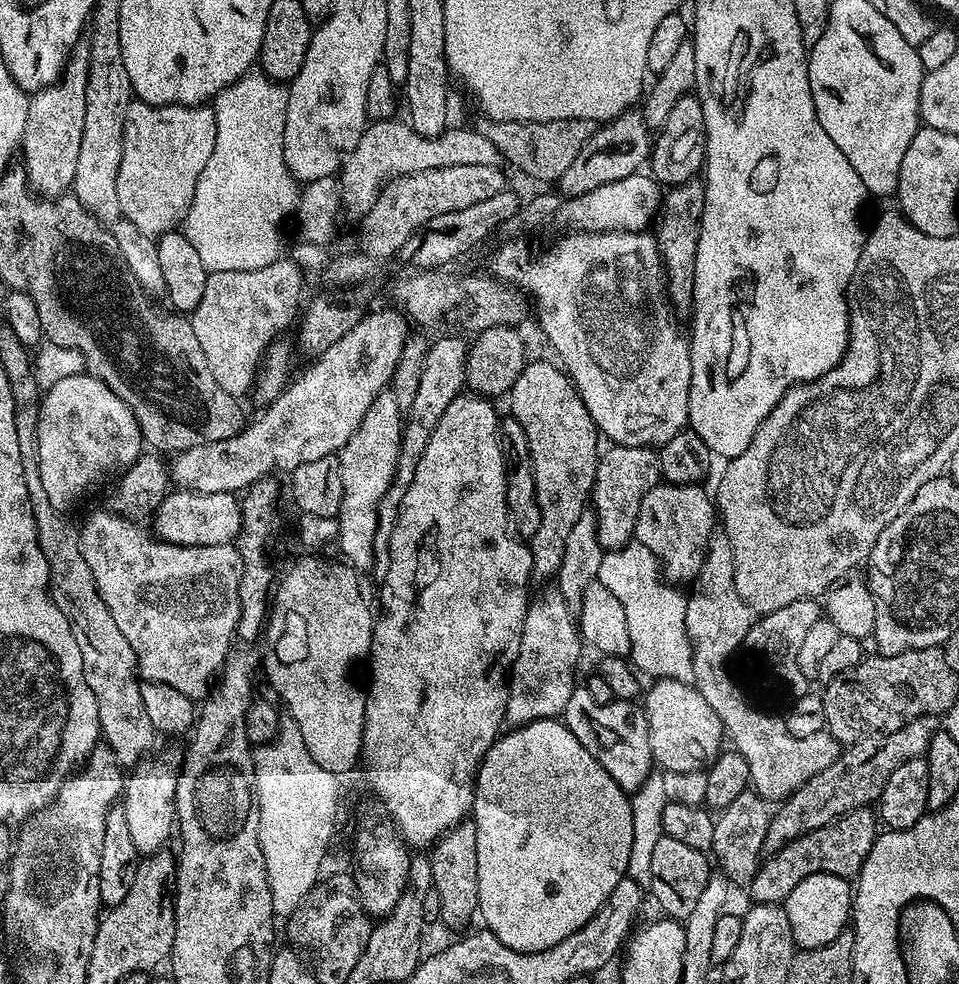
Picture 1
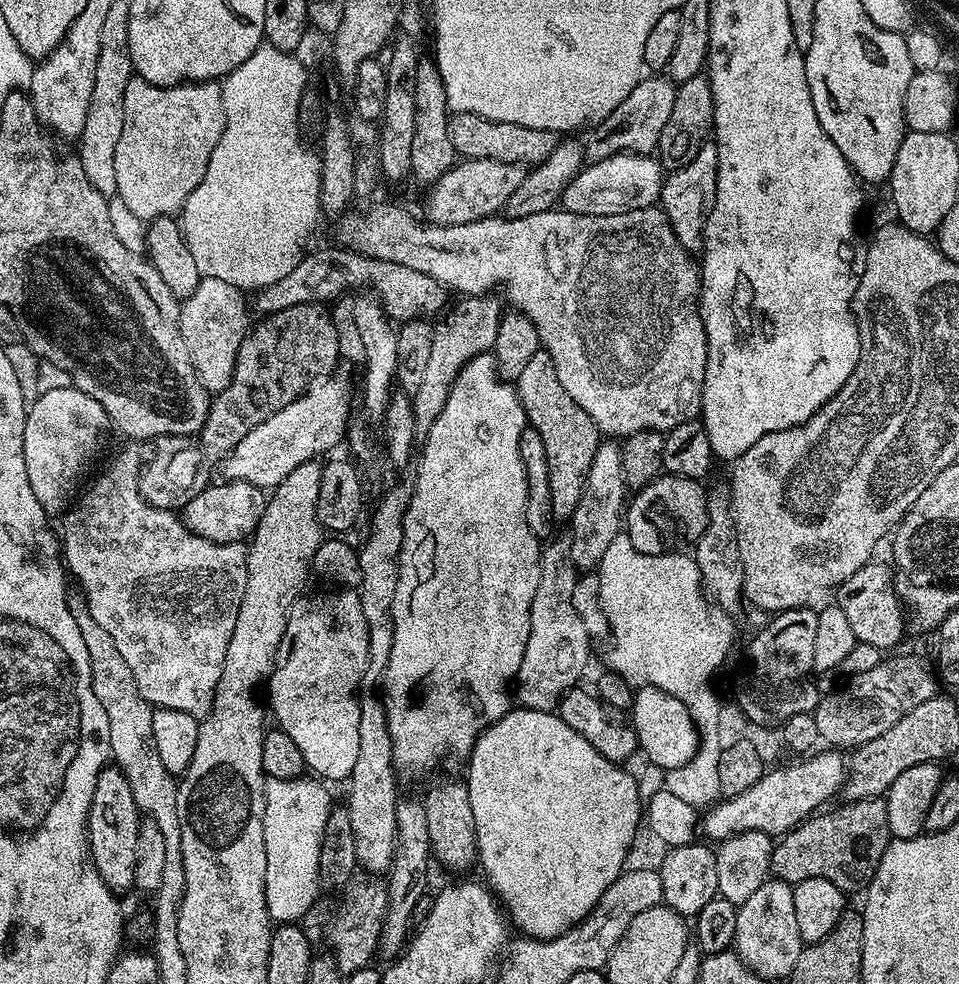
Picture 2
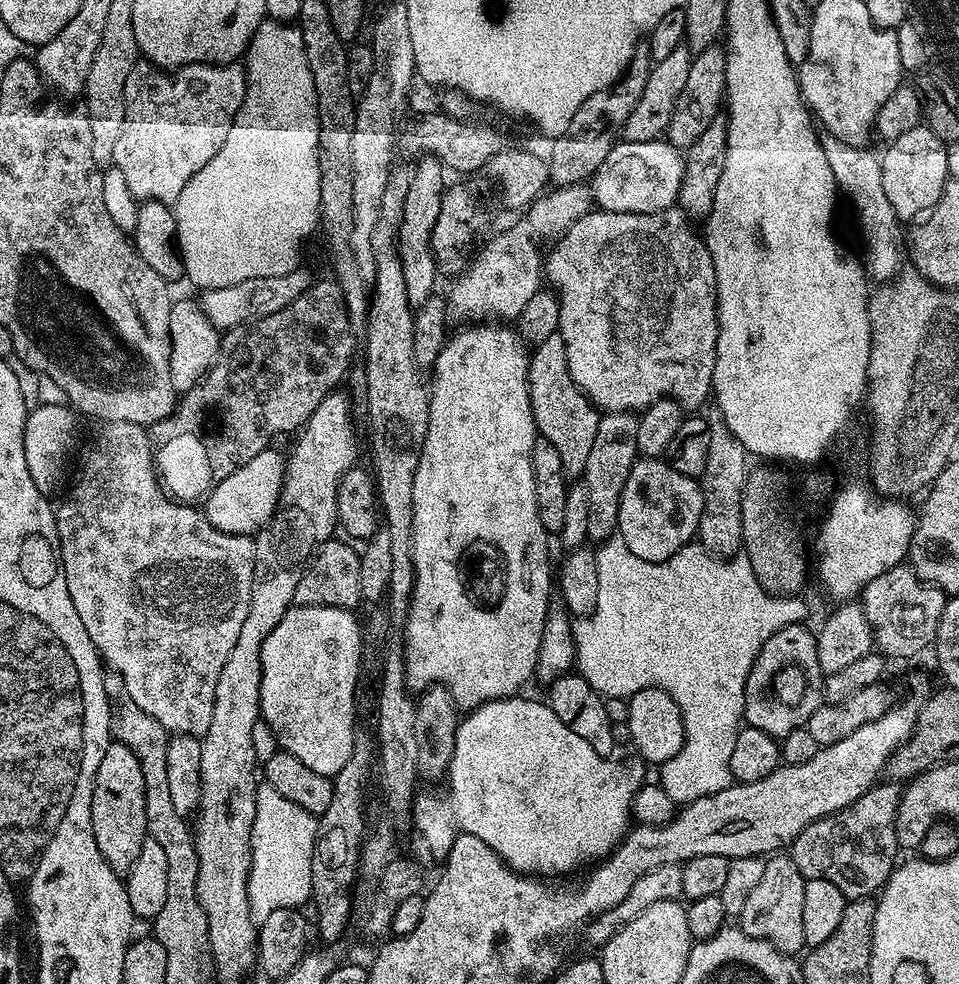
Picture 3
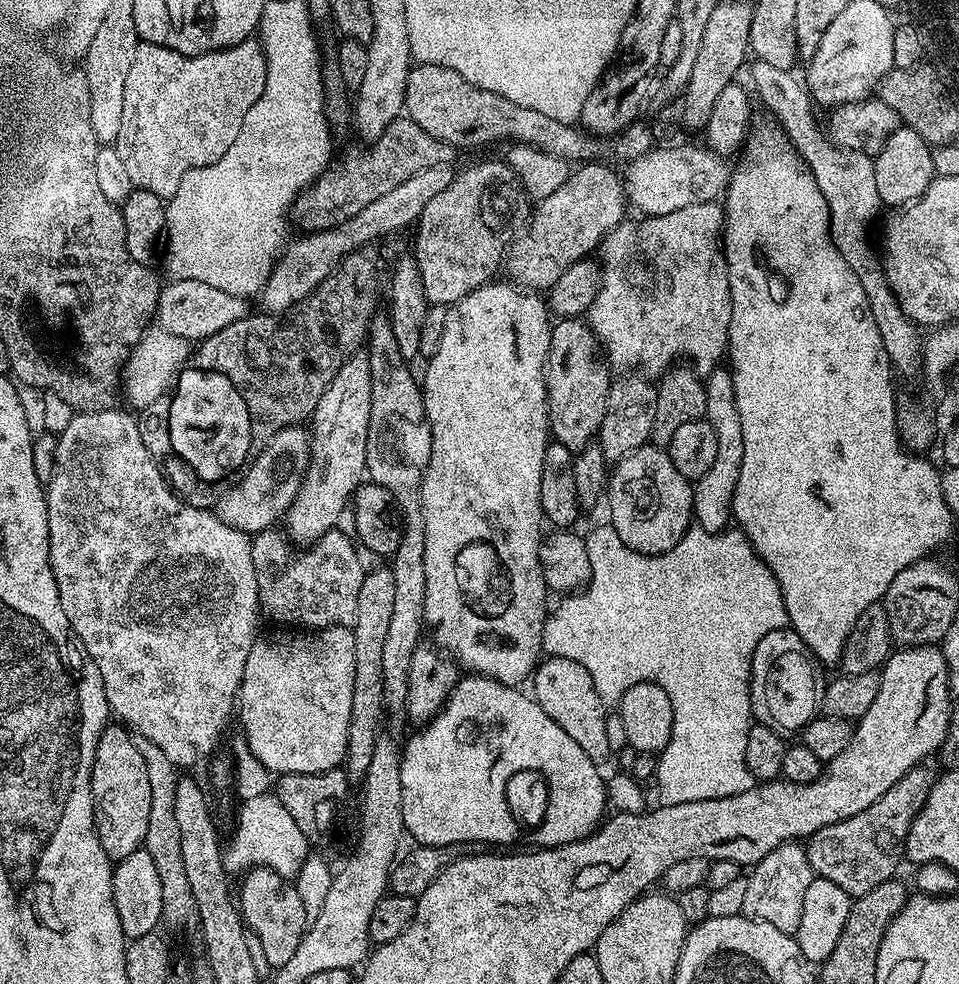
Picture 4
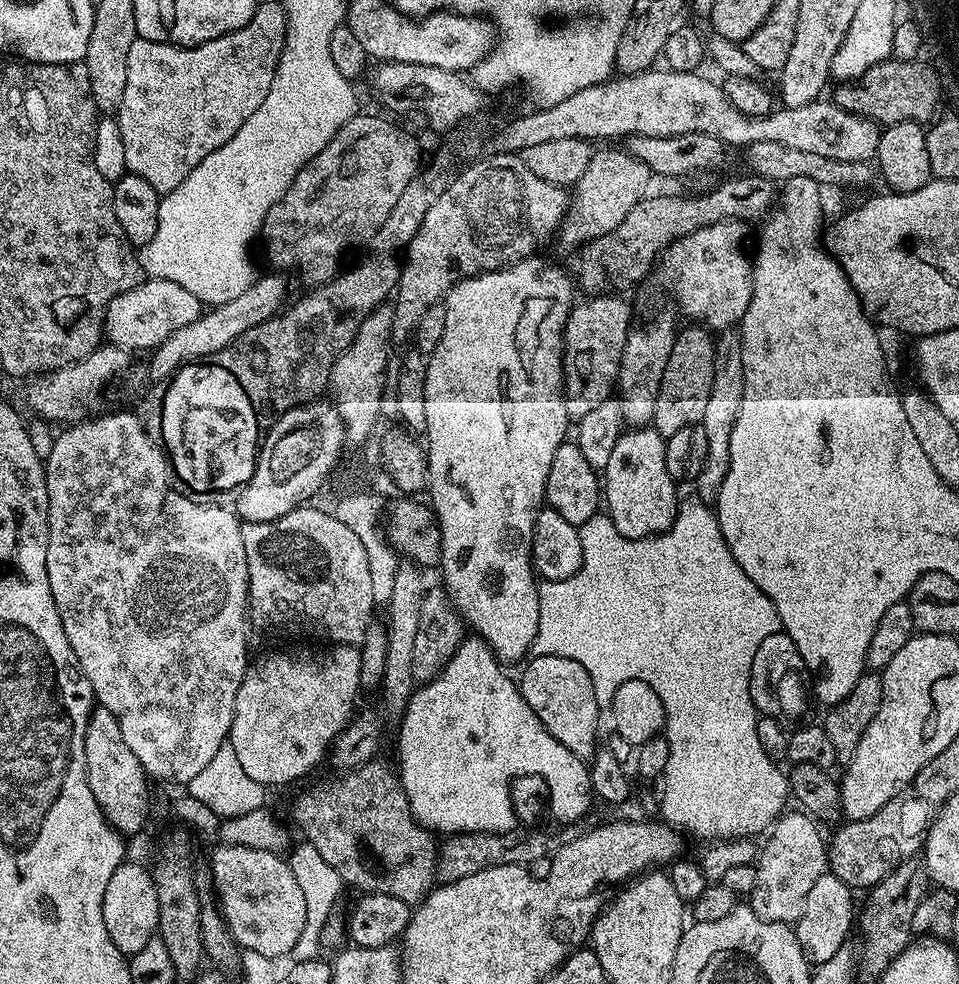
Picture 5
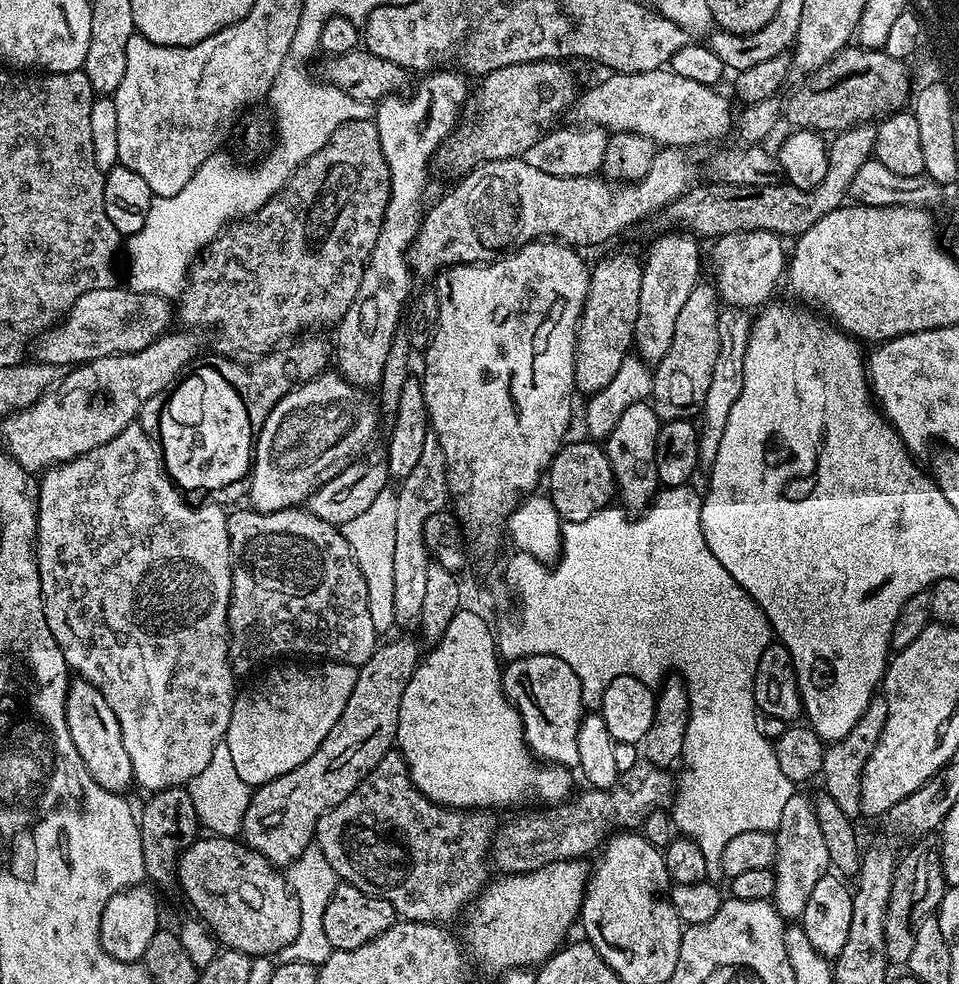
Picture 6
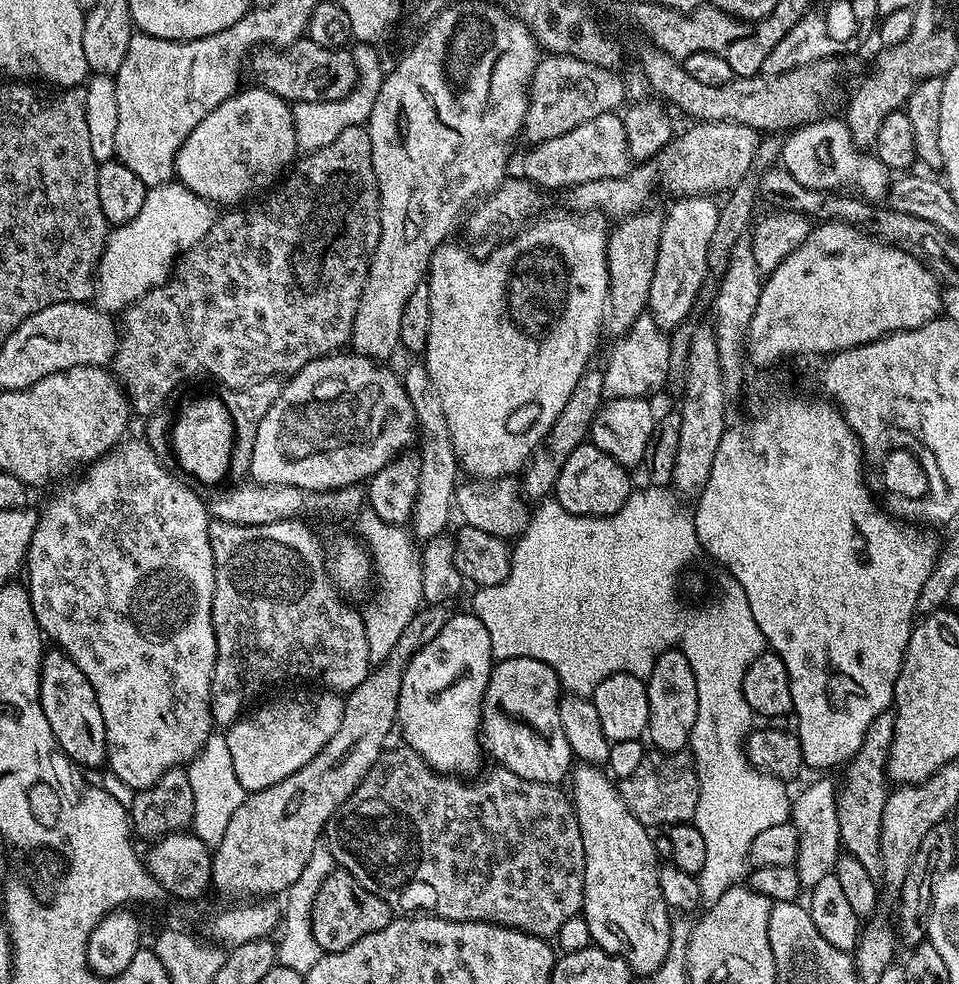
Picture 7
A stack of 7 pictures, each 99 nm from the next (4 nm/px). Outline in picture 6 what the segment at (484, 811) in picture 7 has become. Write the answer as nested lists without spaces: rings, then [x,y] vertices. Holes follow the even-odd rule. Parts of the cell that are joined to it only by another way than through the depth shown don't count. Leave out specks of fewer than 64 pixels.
[[[393,750],[387,752],[382,758],[382,762],[378,762],[378,766],[374,766],[374,770],[370,770],[370,774],[366,774],[364,781],[347,798],[342,802],[338,802],[338,806],[334,806],[326,814],[322,814],[322,818],[316,823],[314,844],[322,854],[326,854],[326,862],[330,862],[330,866],[343,883],[352,884],[358,890],[362,890],[371,896],[388,900],[394,906],[397,917],[406,920],[417,920],[423,924],[435,924],[454,919],[460,911],[461,915],[489,883],[488,868],[490,869],[492,837],[498,831],[496,816],[497,813],[492,810],[469,810],[467,808],[450,808],[442,804],[435,804],[430,798],[426,798],[426,794],[422,794],[418,790],[418,786],[412,781],[412,775],[407,762],[404,761],[404,756],[399,750]]]

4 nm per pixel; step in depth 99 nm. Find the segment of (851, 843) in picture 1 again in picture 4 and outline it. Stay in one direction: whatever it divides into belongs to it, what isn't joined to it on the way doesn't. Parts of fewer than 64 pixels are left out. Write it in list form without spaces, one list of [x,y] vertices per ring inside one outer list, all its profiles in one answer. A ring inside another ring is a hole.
[[[917,766],[902,774],[902,778],[898,778],[874,806],[866,806],[862,814],[822,826],[822,830],[807,837],[806,851],[813,873],[834,882],[834,886],[842,886],[853,898],[893,879],[897,875],[896,863],[902,860],[906,834],[932,789],[934,772],[924,767],[928,766]]]

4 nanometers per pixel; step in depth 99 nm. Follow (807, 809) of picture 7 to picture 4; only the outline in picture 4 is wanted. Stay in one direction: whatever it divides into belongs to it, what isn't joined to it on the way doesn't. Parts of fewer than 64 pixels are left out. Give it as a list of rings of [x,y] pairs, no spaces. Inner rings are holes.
[[[788,841],[760,859],[751,872],[747,877],[742,914],[752,920],[769,922],[782,933],[795,935],[799,919],[802,918],[806,889],[814,878],[805,847],[801,843]]]

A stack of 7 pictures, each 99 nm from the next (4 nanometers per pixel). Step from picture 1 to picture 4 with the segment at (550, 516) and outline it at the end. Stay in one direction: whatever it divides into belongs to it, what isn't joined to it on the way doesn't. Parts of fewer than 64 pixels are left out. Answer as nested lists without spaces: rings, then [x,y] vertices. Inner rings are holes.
[[[560,318],[553,323],[548,359],[544,362],[544,381],[548,391],[548,426],[553,441],[566,446],[574,454],[593,443],[602,418],[608,409],[608,391],[612,389],[613,377],[607,363],[598,355],[596,335],[580,318]]]

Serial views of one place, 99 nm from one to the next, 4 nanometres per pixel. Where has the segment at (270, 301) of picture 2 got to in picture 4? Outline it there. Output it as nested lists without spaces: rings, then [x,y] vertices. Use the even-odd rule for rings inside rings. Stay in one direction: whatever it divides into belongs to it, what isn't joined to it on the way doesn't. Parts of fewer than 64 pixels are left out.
[[[173,279],[172,284],[165,283],[160,290],[156,303],[154,320],[163,331],[178,334],[189,342],[205,340],[207,336],[218,334],[226,326],[238,322],[249,315],[249,301],[243,296],[226,294],[226,290],[218,290],[214,286],[206,286],[206,282]]]

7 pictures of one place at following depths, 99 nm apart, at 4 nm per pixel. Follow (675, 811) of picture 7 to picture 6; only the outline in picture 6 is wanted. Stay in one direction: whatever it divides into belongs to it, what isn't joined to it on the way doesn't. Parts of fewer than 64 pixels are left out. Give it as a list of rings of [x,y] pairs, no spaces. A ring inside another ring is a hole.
[[[637,758],[630,770],[620,773],[612,788],[589,787],[587,791],[573,795],[567,802],[541,807],[541,812],[520,816],[505,828],[503,825],[492,837],[491,863],[495,867],[497,864],[501,873],[515,874],[533,872],[556,860],[587,857],[587,852],[595,853],[609,834],[635,829],[651,812],[667,809],[675,797],[676,784],[669,769]]]

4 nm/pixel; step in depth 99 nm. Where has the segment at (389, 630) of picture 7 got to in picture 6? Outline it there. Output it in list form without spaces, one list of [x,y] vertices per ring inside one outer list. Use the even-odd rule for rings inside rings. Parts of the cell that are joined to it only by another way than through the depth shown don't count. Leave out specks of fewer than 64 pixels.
[[[384,489],[381,494],[374,498],[373,503],[365,513],[358,514],[355,518],[350,518],[349,522],[341,525],[341,532],[351,546],[358,562],[362,576],[366,580],[367,601],[370,603],[370,616],[374,626],[379,633],[384,634],[390,626],[395,625],[394,614],[394,549],[395,549],[395,511],[397,510],[397,498],[393,489]]]

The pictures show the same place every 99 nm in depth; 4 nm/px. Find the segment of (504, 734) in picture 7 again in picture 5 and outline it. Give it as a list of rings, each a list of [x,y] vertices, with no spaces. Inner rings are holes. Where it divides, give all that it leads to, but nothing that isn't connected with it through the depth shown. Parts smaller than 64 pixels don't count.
[[[532,656],[524,666],[524,673],[518,676],[518,687],[530,710],[538,714],[542,726],[546,726],[546,730],[550,730],[550,734],[554,734],[554,738],[558,738],[558,742],[566,746],[566,750],[574,753],[579,760],[591,761],[598,751],[596,735],[600,732],[602,705],[598,702],[598,698],[594,698],[594,682],[590,682],[590,674],[586,674],[586,666],[574,662],[574,658],[561,656]]]

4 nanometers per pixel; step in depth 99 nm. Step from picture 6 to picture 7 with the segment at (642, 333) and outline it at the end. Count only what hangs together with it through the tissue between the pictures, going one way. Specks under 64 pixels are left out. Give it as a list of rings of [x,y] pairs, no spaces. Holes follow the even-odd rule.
[[[711,195],[707,196],[682,196],[671,201],[672,205],[664,212],[664,225],[662,238],[658,242],[658,262],[654,265],[654,282],[650,282],[650,298],[647,311],[658,322],[658,326],[665,330],[675,330],[685,323],[696,304],[696,295],[704,284],[704,279],[709,279],[708,247],[710,237],[714,235],[714,226],[718,226],[720,204]]]

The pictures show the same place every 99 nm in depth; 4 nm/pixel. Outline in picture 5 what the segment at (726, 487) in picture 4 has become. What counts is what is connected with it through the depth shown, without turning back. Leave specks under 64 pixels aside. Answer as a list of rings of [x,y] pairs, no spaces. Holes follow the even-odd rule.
[[[725,330],[715,337],[715,342],[714,386],[710,386],[710,399],[706,401],[706,414],[702,421],[706,430],[706,466],[702,466],[702,474],[694,482],[695,491],[705,502],[715,501],[716,492],[722,486],[722,478],[726,478],[726,470],[730,466],[730,436],[738,418],[738,410],[742,406],[744,393],[742,342],[739,331]]]

